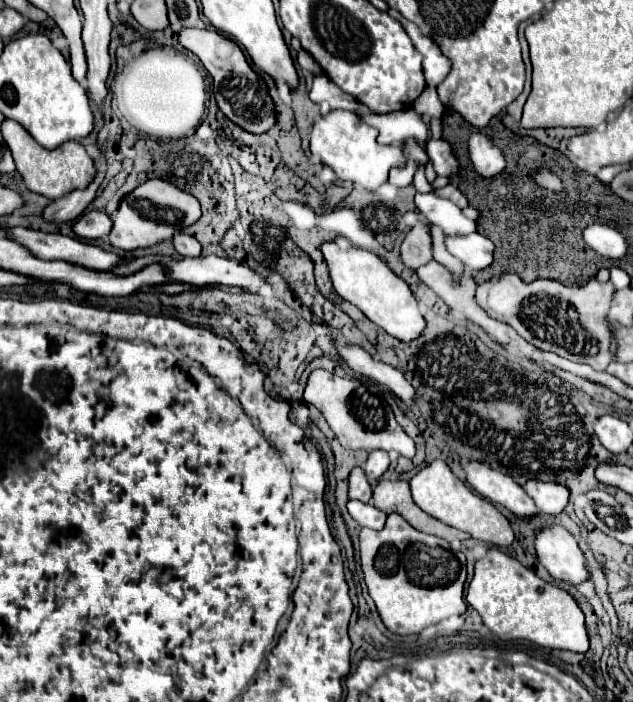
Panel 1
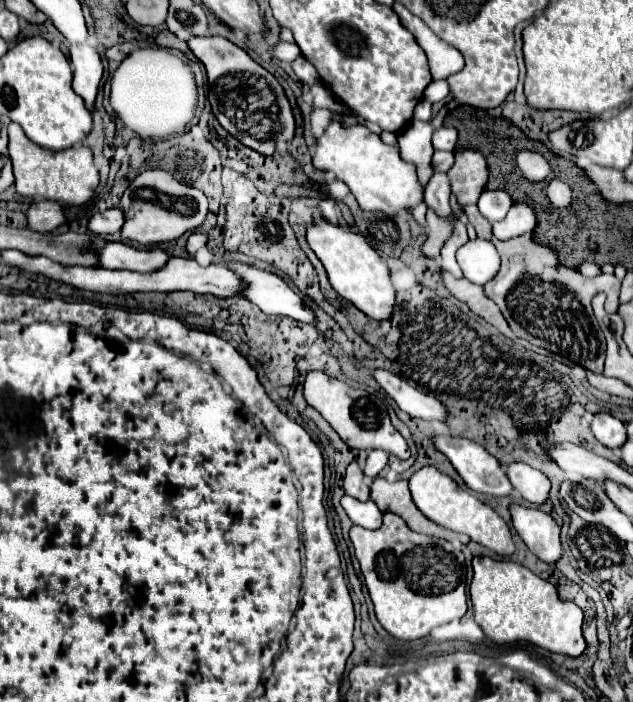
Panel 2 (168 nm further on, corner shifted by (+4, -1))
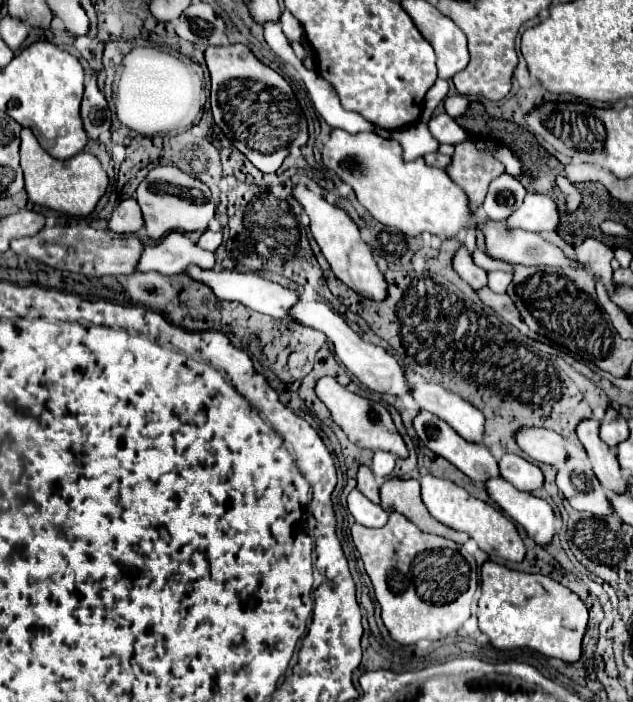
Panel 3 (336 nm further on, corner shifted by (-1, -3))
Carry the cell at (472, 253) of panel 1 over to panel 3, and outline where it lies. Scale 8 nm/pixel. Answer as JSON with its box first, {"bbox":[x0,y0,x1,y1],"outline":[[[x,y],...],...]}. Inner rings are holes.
{"bbox":[488,272,512,294],"outline":[[[488,272],[488,288],[498,292],[498,294],[504,294],[508,290],[512,282],[512,274],[506,274],[506,272]]]}

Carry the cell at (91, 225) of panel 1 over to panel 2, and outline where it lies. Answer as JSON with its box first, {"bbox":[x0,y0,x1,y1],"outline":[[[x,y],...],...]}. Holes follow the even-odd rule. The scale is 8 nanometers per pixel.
{"bbox":[89,208,123,236],"outline":[[[111,208],[111,210],[105,210],[103,214],[101,212],[95,212],[91,218],[89,218],[89,232],[95,234],[95,236],[105,236],[105,234],[115,234],[119,232],[119,228],[123,226],[123,212],[117,210],[117,208]]]}

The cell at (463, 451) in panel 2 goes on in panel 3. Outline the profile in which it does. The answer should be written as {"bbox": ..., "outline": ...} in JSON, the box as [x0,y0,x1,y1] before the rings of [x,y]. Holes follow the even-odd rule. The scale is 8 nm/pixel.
{"bbox":[412,410,500,482],"outline":[[[420,410],[418,416],[412,420],[412,424],[414,424],[414,430],[416,430],[418,438],[424,442],[426,448],[430,448],[434,454],[446,458],[448,462],[452,462],[452,464],[454,464],[458,470],[462,470],[470,480],[484,482],[484,480],[488,480],[490,476],[500,476],[500,472],[498,472],[498,462],[496,462],[496,458],[490,454],[490,450],[488,450],[484,444],[476,446],[476,444],[472,444],[472,442],[466,442],[450,424],[446,424],[444,420],[440,420],[440,418],[434,416],[432,412]]]}

